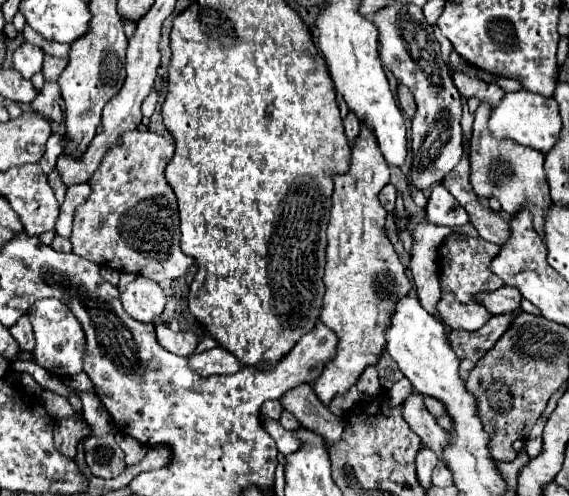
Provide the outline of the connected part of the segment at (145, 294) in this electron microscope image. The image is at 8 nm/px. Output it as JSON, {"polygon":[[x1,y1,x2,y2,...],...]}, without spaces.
{"polygon":[[138,276,134,282,120,288,120,302,134,320,156,322,166,306,166,294,154,280]]}

